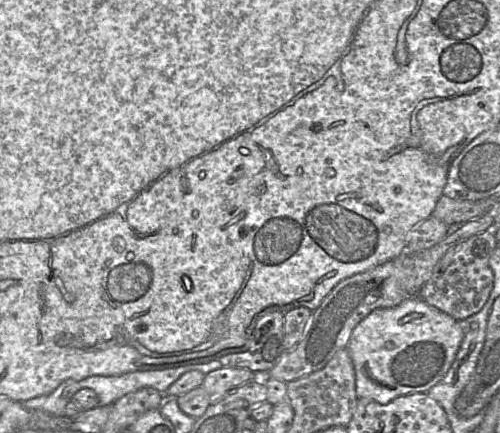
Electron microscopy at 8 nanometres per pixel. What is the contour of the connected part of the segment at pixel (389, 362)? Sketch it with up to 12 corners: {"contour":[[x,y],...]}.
{"contour":[[420,297],[373,310],[346,347],[357,398],[427,392],[459,320]]}

